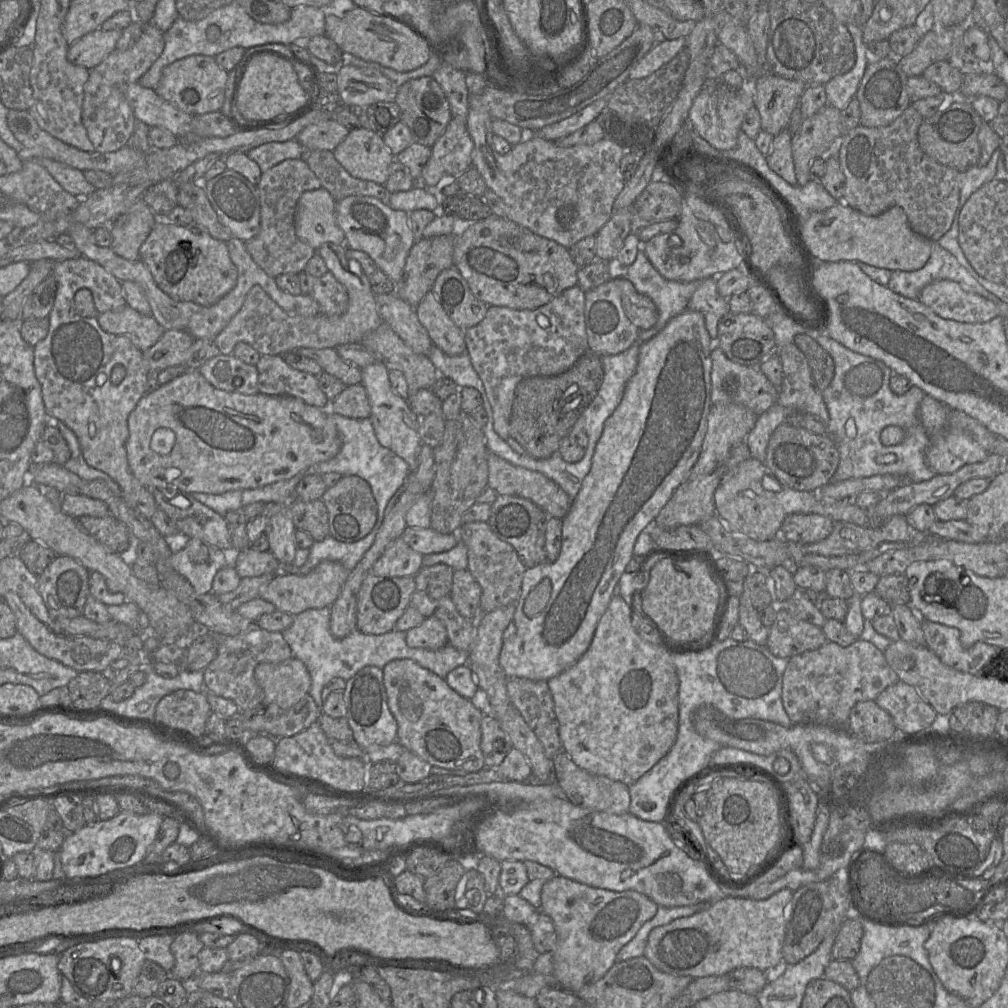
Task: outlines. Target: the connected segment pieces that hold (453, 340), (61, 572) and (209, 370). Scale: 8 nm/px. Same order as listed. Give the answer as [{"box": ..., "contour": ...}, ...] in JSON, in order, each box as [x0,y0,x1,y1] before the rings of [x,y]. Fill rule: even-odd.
[{"box":[415,291,466,356],"contour":[[[432,291],[425,295],[415,310],[434,346],[449,356],[458,356],[466,352],[465,330],[449,318]]]},{"box":[37,556,90,619],"contour":[[[57,556],[38,576],[37,589],[52,619],[83,615],[90,572],[69,556]]]},{"box":[198,354,258,395],"contour":[[[219,354],[206,361],[198,372],[217,389],[244,395],[257,394],[258,371],[231,355]]]}]

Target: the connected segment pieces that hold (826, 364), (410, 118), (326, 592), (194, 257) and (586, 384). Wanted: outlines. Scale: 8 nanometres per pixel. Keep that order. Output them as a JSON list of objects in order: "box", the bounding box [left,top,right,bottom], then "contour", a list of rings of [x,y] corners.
[{"box":[794,334,835,392],"contour":[[[797,334],[794,343],[806,356],[815,385],[822,392],[831,383],[835,373],[833,358],[815,338],[808,334]]]},{"box":[394,76,452,147],"contour":[[[424,76],[406,82],[397,89],[394,101],[401,110],[401,121],[409,128],[413,143],[432,147],[444,134],[452,119],[448,99],[432,76]]]},{"box":[258,561,350,616],"contour":[[[322,561],[307,574],[281,571],[261,589],[258,597],[272,603],[277,610],[293,616],[308,609],[331,607],[339,596],[350,572],[341,563],[335,561]]]},{"box":[140,219,238,306],"contour":[[[164,219],[157,220],[140,247],[140,260],[149,268],[158,287],[177,301],[211,306],[237,282],[238,271],[230,259],[227,243],[213,238],[195,224],[179,226]]]},{"box":[509,350,603,459],"contour":[[[586,350],[566,372],[555,376],[534,376],[523,379],[516,387],[509,435],[536,459],[549,458],[558,452],[561,441],[593,401],[603,382],[602,355]]]}]

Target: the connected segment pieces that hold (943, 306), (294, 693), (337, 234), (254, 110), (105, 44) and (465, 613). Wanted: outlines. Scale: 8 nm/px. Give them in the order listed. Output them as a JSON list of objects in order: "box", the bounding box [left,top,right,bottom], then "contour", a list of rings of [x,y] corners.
[{"box":[918,280,999,323],"contour":[[[952,280],[933,281],[921,290],[918,300],[940,317],[958,322],[985,323],[999,316],[999,309],[994,302],[977,293],[966,291]]]},{"box":[254,657,311,709],"contour":[[[291,657],[280,663],[260,663],[254,670],[266,707],[288,709],[309,694],[311,676],[306,665]]]},{"box":[295,187,346,251],"contour":[[[323,187],[304,192],[295,212],[295,233],[316,251],[324,243],[346,246],[346,236],[336,220],[336,201]]]},{"box":[233,52,305,124],"contour":[[[260,52],[250,56],[233,98],[238,120],[242,124],[269,122],[291,115],[304,106],[305,100],[305,90],[298,82],[294,66],[271,52]]]},{"box":[67,30,122,70],"contour":[[[93,30],[69,45],[67,59],[74,65],[91,70],[114,49],[122,30]]]},{"box":[450,569,481,620],"contour":[[[468,569],[454,570],[450,597],[457,611],[465,618],[478,620],[481,587]]]}]

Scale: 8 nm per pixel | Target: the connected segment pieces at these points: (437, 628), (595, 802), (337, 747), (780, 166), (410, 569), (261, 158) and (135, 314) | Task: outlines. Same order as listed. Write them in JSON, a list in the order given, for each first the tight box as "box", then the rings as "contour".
[{"box":[406,618,448,649],"contour":[[[425,618],[417,627],[406,631],[406,643],[411,648],[439,649],[448,644],[444,623],[435,618]]]},{"box":[553,751,629,815],"contour":[[[565,751],[553,760],[554,782],[563,790],[567,799],[574,805],[614,815],[629,813],[629,786],[622,782],[610,780],[604,776],[590,774],[579,768]]]},{"box":[316,713,364,758],"contour":[[[322,713],[316,723],[338,757],[364,758],[364,751],[356,743],[346,717],[333,718]]]},{"box":[766,128,797,186],"contour":[[[787,128],[773,137],[771,151],[766,156],[767,164],[772,171],[792,186],[797,186],[792,156],[792,135]]]},{"box":[371,537,423,577],"contour":[[[398,537],[386,547],[374,563],[371,573],[379,577],[414,577],[423,567],[422,559],[422,554]]]},{"box":[247,140,304,173],"contour":[[[295,140],[271,142],[260,145],[247,153],[258,164],[262,173],[288,159],[303,159],[304,148]]]},{"box":[97,304,166,352],"contour":[[[127,304],[97,317],[102,330],[127,336],[142,352],[151,348],[166,331],[152,315],[143,315]]]}]

